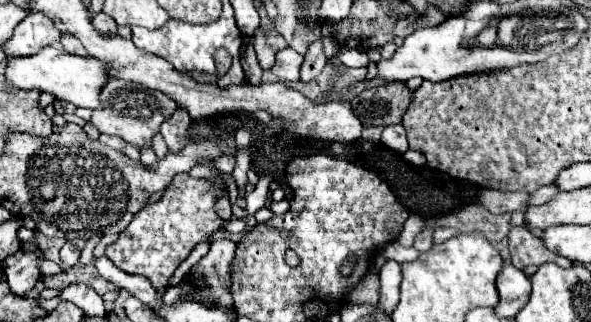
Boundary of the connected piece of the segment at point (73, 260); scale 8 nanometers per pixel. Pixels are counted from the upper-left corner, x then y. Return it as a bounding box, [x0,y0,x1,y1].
[60,243,80,267]

